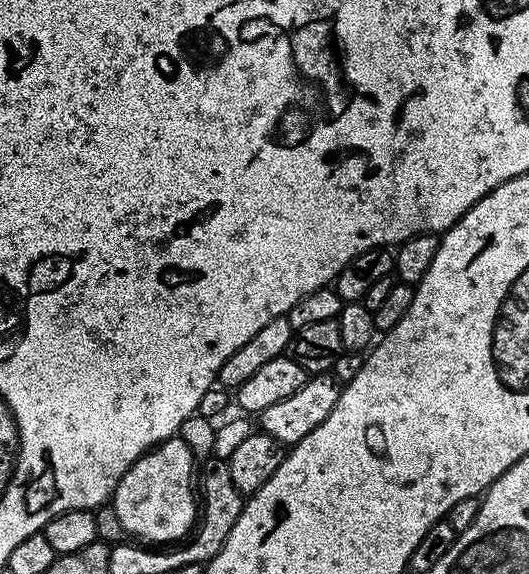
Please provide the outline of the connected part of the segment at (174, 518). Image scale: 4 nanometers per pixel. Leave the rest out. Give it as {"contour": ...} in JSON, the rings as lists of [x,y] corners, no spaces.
{"contour":[[[179,436],[163,440],[142,455],[121,476],[110,500],[125,533],[156,546],[185,539],[184,536],[191,533],[198,518],[198,504],[190,486],[193,470],[195,473],[196,458],[190,444]]]}

